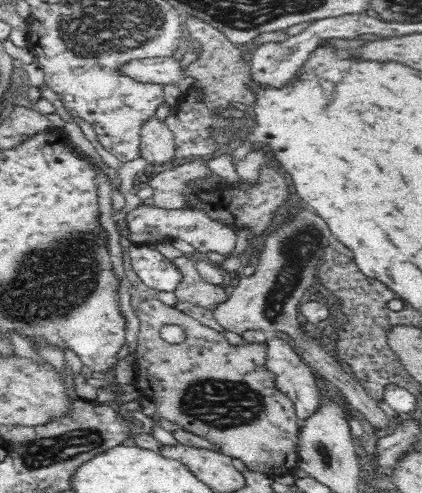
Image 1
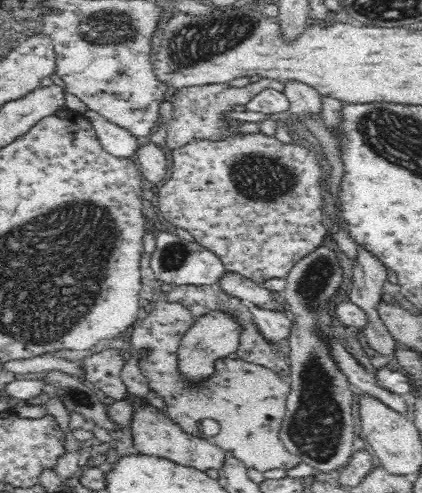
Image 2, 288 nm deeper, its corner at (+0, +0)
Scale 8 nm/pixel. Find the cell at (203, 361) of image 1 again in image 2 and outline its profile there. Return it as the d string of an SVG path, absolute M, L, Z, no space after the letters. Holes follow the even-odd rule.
M166 298L156 300L154 308L148 316L138 320L138 324L130 330L130 358L138 362L140 374L148 380L152 394L164 400L164 416L176 422L184 432L192 436L202 436L198 430L198 422L206 422L208 418L220 424L220 432L208 440L220 448L224 448L228 458L240 460L242 466L250 472L256 470L260 474L268 470L292 470L300 466L300 458L288 452L284 446L280 432L286 418L288 396L292 386L286 378L276 372L254 366L244 360L220 358L214 362L214 374L202 380L190 380L184 372L180 372L180 344L182 338L196 326L198 318L180 302L172 302Z

